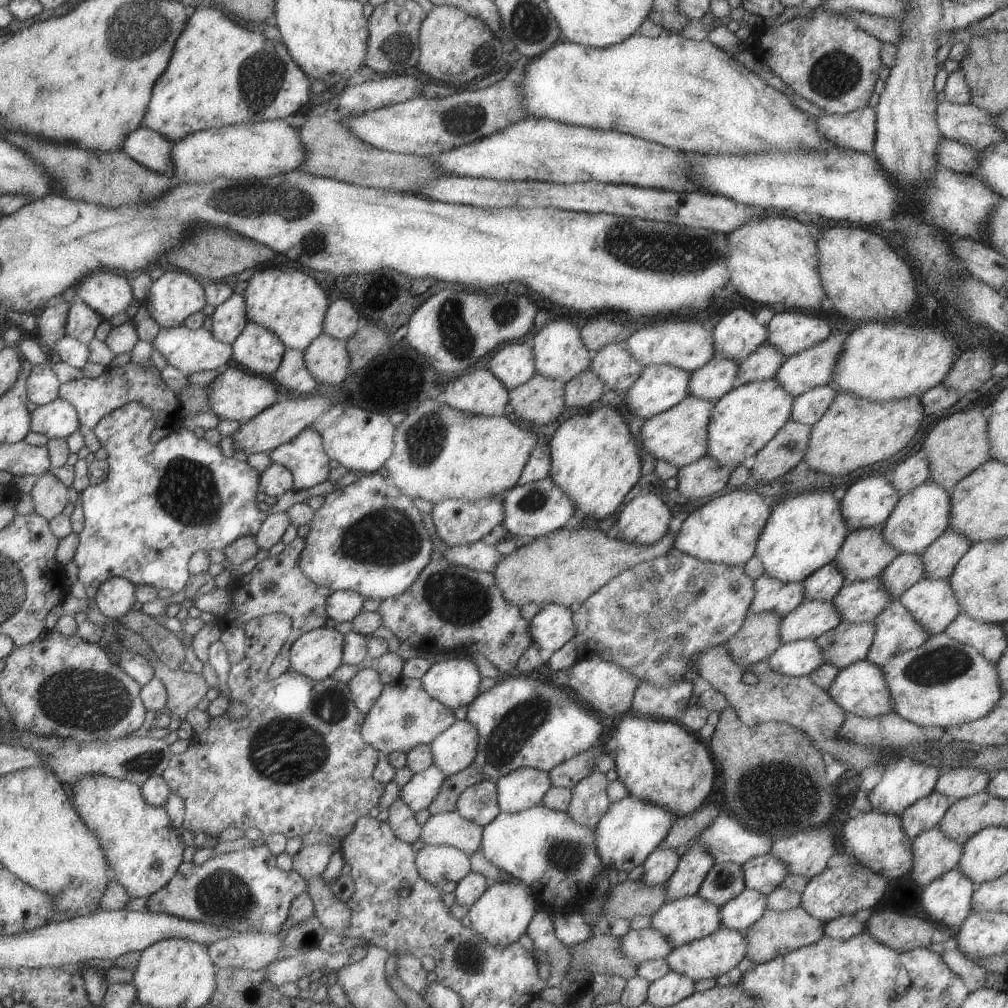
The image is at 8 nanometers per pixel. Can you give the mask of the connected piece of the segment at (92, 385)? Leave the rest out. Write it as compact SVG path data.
M130 362L119 367L108 367L99 377L93 379L85 376L80 380L71 380L60 385L59 397L67 400L77 410L79 429L85 438L85 445L89 448L89 452L96 453L100 450L101 442L94 432L100 419L114 409L120 408L121 405L132 401L141 402L152 409L153 418L156 421L155 427L150 429L153 443L182 428L183 416L178 396L171 388L168 388L154 364L151 365L152 367L143 368Z

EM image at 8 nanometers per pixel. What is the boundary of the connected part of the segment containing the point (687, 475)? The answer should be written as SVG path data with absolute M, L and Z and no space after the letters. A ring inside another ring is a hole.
M704 455L692 464L679 468L676 479L677 489L686 498L706 498L712 496L728 484L730 474L736 468L720 465L716 459Z

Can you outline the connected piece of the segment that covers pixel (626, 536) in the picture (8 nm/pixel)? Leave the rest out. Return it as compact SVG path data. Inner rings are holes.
M643 492L622 508L616 538L651 545L669 532L670 517L670 508L657 495Z

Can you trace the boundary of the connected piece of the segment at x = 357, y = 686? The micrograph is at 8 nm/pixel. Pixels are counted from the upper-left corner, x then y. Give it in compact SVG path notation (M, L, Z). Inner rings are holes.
M372 668L359 670L348 685L356 708L365 715L372 710L384 686L379 672Z

